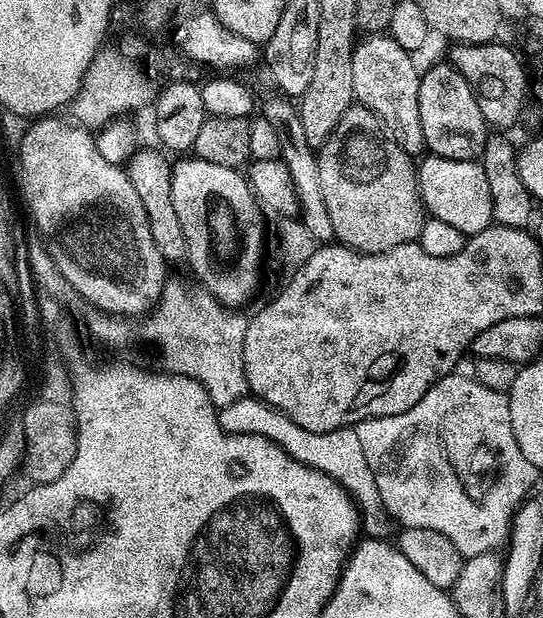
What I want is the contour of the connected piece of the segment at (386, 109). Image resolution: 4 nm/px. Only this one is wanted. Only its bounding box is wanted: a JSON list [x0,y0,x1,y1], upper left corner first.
[352,34,426,158]

